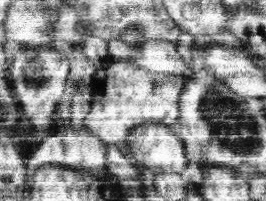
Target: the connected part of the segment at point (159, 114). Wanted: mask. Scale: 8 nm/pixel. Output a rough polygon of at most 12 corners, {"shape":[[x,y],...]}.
{"shape":[[107,56],[84,118],[125,151],[142,122],[173,124],[184,75]]}

